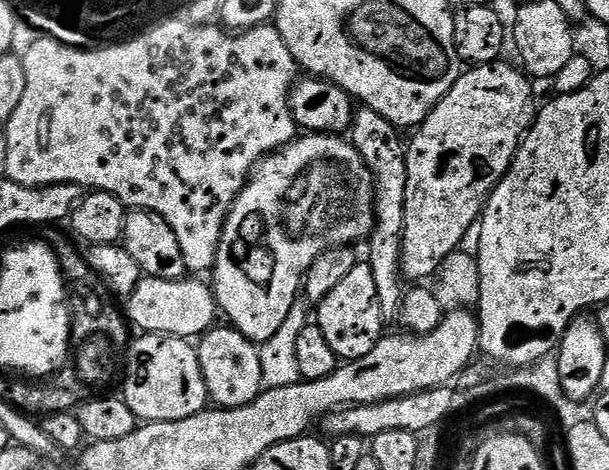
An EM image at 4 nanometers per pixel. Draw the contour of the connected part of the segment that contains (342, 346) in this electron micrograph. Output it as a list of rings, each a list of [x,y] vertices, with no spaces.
[[[357,263],[351,274],[344,276],[343,282],[339,282],[339,286],[335,286],[335,290],[331,290],[331,294],[327,294],[327,298],[316,305],[315,312],[315,322],[319,330],[323,330],[331,350],[335,350],[338,361],[358,360],[363,358],[363,354],[371,354],[383,335],[383,317],[377,297],[375,274],[371,274],[369,263]]]

